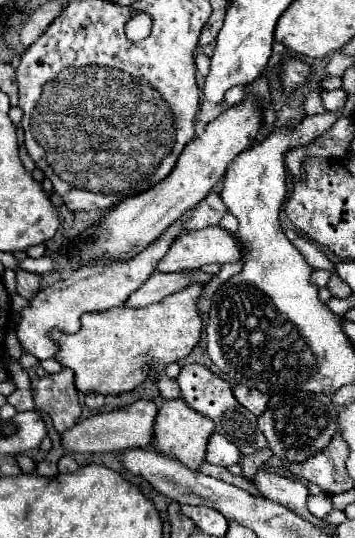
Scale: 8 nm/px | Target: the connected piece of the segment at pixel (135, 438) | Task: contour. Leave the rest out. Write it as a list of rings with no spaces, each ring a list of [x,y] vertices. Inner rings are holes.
[[[138,400],[126,410],[112,410],[94,414],[80,420],[74,428],[62,434],[62,448],[68,454],[96,454],[96,452],[120,452],[126,448],[150,448],[154,442],[154,420],[156,404],[148,400]]]

